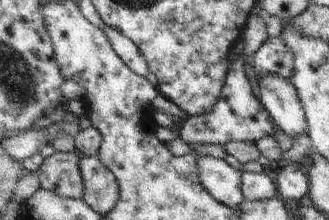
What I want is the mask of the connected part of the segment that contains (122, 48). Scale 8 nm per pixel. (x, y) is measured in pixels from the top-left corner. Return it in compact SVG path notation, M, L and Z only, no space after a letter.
M100 16L88 17L88 19L106 34L114 51L116 51L132 71L135 71L142 77L146 77L150 73L149 63L134 41L123 33L120 33L115 27L108 25Z

